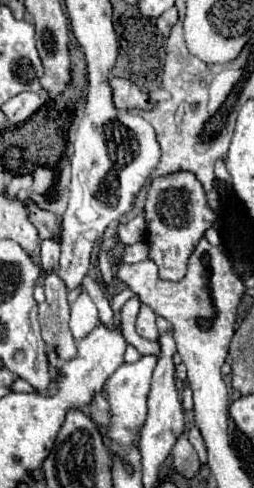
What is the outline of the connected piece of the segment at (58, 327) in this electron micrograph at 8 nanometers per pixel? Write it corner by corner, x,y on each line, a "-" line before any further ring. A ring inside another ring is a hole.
56,270
44,274
44,288
46,302
40,304
42,338
50,340
56,346
56,352
62,360
70,360
76,354
76,342
68,328
68,288

